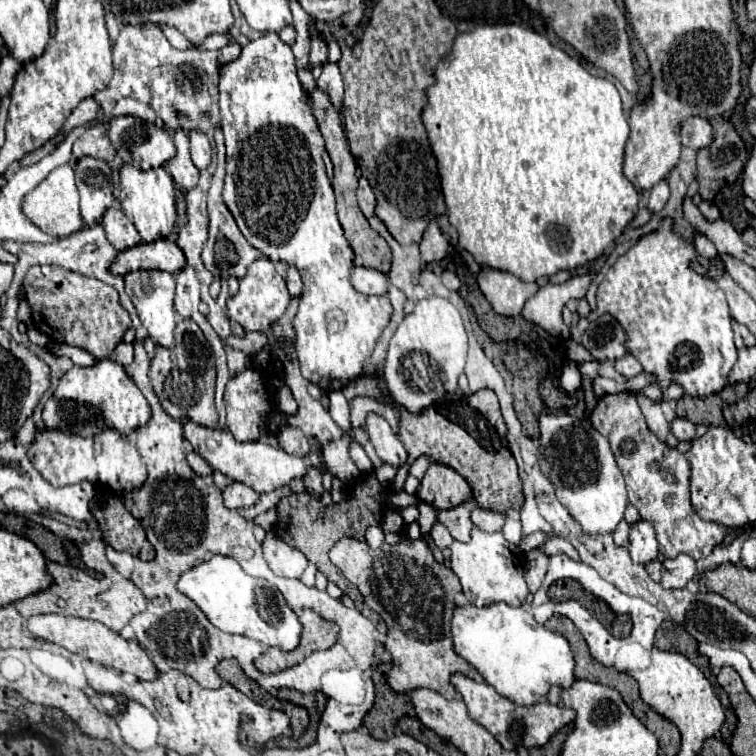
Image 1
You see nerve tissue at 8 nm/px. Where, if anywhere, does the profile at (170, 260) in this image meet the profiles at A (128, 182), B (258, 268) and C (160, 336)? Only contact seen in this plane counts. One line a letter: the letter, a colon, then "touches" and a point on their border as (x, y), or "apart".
A: touches (154, 240)
B: apart
C: touches (149, 269)

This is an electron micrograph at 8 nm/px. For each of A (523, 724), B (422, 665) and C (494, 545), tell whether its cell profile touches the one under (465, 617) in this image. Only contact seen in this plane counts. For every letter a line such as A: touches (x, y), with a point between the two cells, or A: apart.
A: touches (508, 697)
B: touches (456, 651)
C: touches (495, 603)

